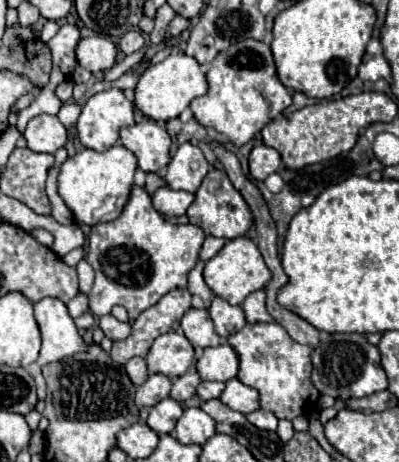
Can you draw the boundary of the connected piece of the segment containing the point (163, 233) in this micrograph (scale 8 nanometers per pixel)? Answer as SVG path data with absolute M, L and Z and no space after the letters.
M132 186L124 212L112 222L96 224L88 236L86 262L96 272L92 292L88 294L90 312L104 316L120 304L128 310L130 318L138 318L140 312L154 306L172 288L186 288L188 272L198 262L204 236L198 226L178 226L164 220L154 210L150 194L140 186Z

